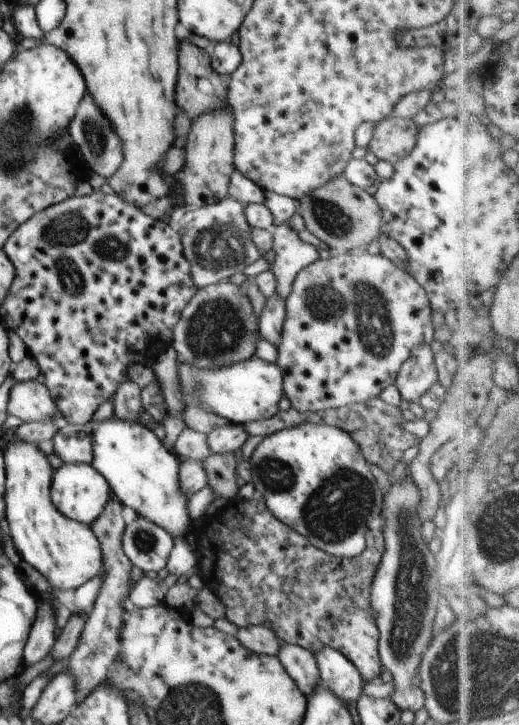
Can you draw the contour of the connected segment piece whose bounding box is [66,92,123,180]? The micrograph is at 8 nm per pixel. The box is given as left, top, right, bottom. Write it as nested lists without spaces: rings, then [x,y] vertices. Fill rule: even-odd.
[[[88,92],[82,98],[75,116],[66,130],[76,150],[82,153],[84,162],[88,164],[94,173],[108,180],[118,171],[123,162],[122,140],[114,132],[114,128],[110,126],[110,120],[102,114],[102,110],[98,108]]]

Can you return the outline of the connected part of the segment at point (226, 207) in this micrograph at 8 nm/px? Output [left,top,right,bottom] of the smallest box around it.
[178,197,262,289]

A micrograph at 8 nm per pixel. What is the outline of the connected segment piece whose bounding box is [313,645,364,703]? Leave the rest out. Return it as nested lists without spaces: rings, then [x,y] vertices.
[[[327,645],[318,648],[313,652],[313,656],[322,685],[344,703],[347,700],[359,700],[363,695],[364,680],[354,664],[351,664],[338,650]]]

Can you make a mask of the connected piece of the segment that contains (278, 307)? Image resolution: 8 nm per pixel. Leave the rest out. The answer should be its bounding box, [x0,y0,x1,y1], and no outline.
[258,294,285,347]

